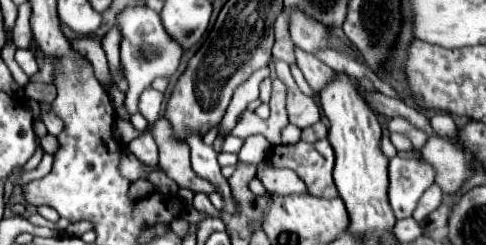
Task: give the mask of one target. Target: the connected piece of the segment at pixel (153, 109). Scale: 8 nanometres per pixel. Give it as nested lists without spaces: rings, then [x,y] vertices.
[[[147,88],[147,90],[139,96],[139,112],[147,118],[149,126],[159,118],[161,102],[163,102],[163,94],[157,92],[157,90],[153,90],[153,88]]]

